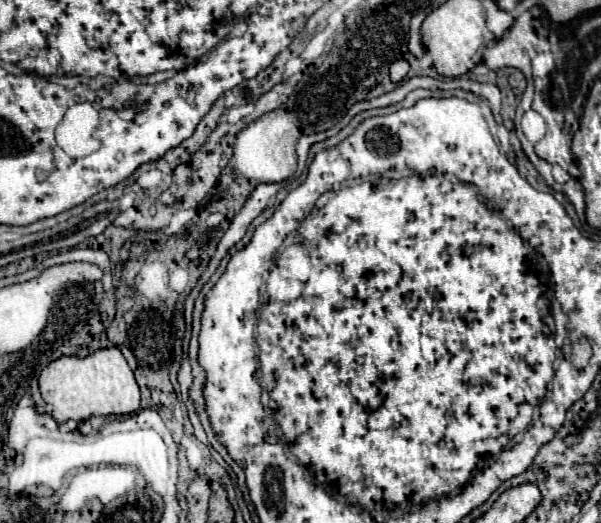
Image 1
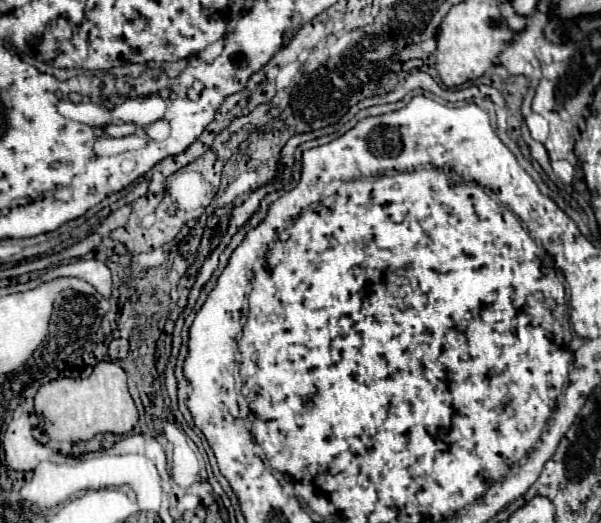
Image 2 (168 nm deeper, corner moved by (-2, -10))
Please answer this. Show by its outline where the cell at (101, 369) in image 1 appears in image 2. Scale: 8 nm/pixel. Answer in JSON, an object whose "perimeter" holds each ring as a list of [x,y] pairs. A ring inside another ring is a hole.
{"perimeter":[[[98,362],[88,378],[56,378],[40,386],[34,398],[36,414],[44,422],[46,434],[56,440],[90,440],[100,432],[128,434],[138,424],[138,410],[128,392],[126,372],[118,362]]]}

